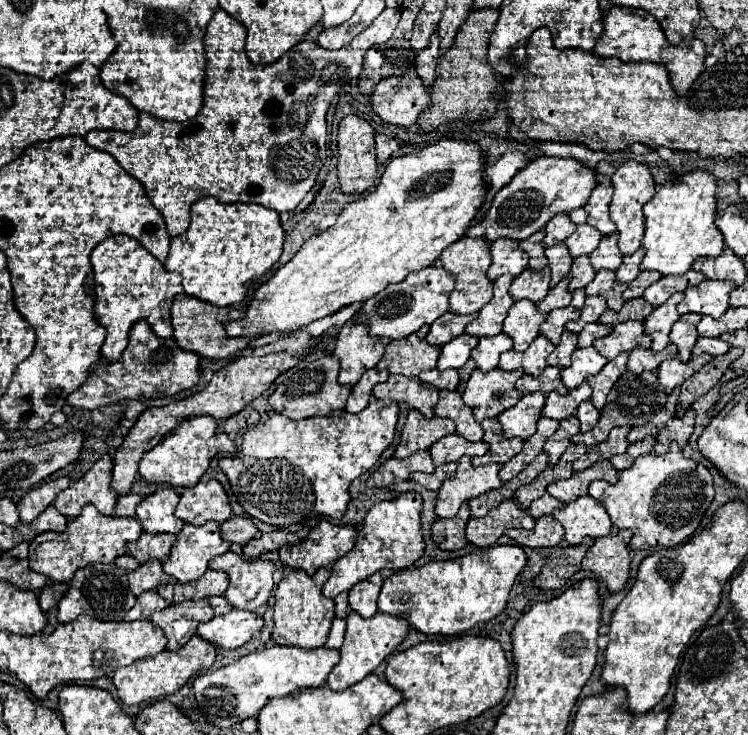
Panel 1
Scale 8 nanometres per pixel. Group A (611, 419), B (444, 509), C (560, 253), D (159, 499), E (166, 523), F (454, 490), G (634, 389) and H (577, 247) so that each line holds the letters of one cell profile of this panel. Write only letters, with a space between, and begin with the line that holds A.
A G
B F
C
D E
H

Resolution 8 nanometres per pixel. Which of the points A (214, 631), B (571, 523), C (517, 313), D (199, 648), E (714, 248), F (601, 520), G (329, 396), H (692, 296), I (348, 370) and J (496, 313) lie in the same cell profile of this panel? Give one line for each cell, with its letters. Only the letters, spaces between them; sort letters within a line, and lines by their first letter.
A
B F
C
D
E
G
H
I
J

